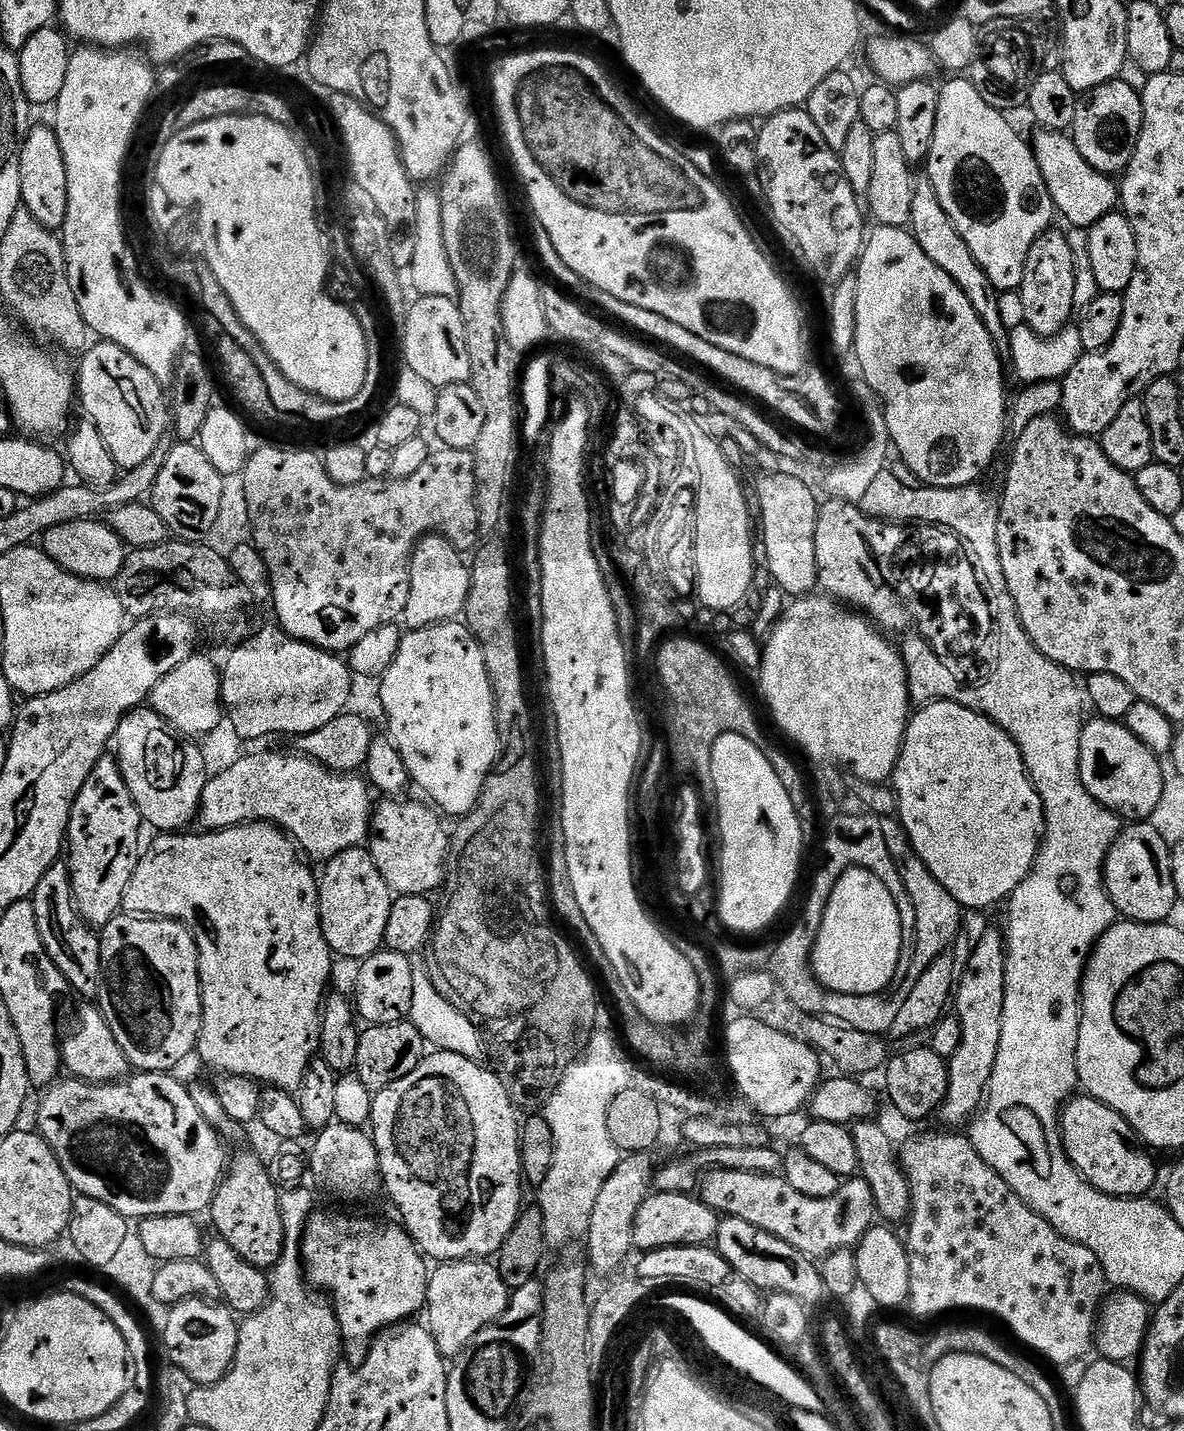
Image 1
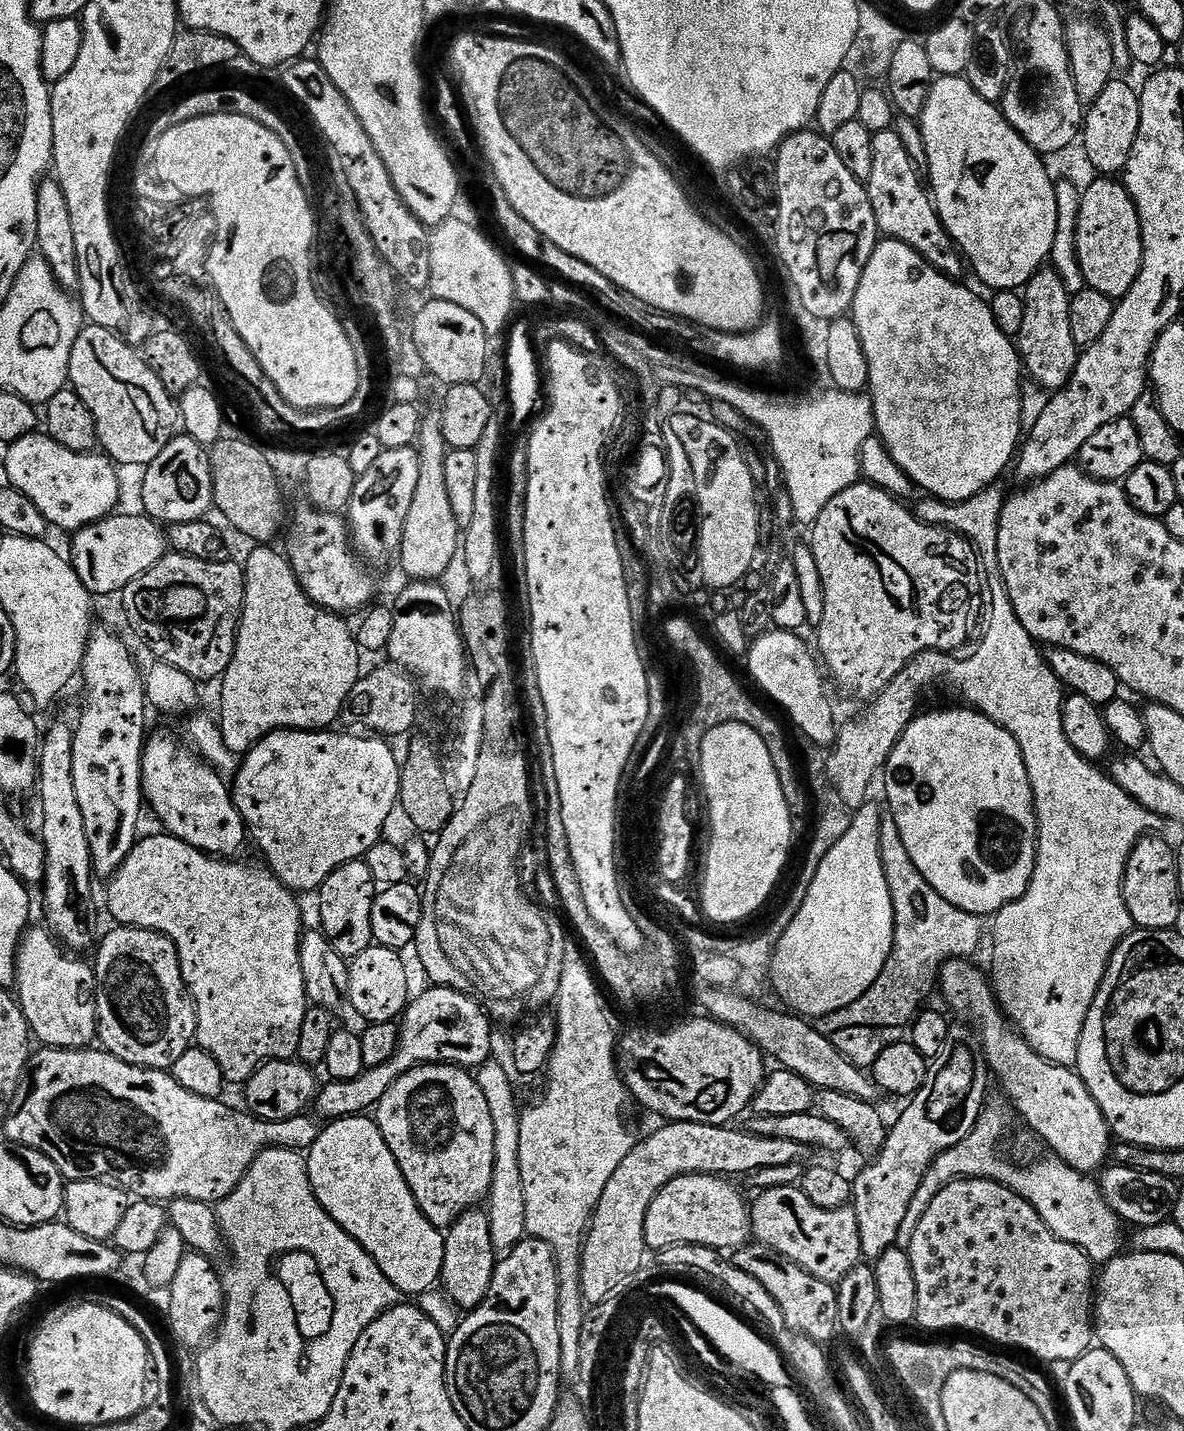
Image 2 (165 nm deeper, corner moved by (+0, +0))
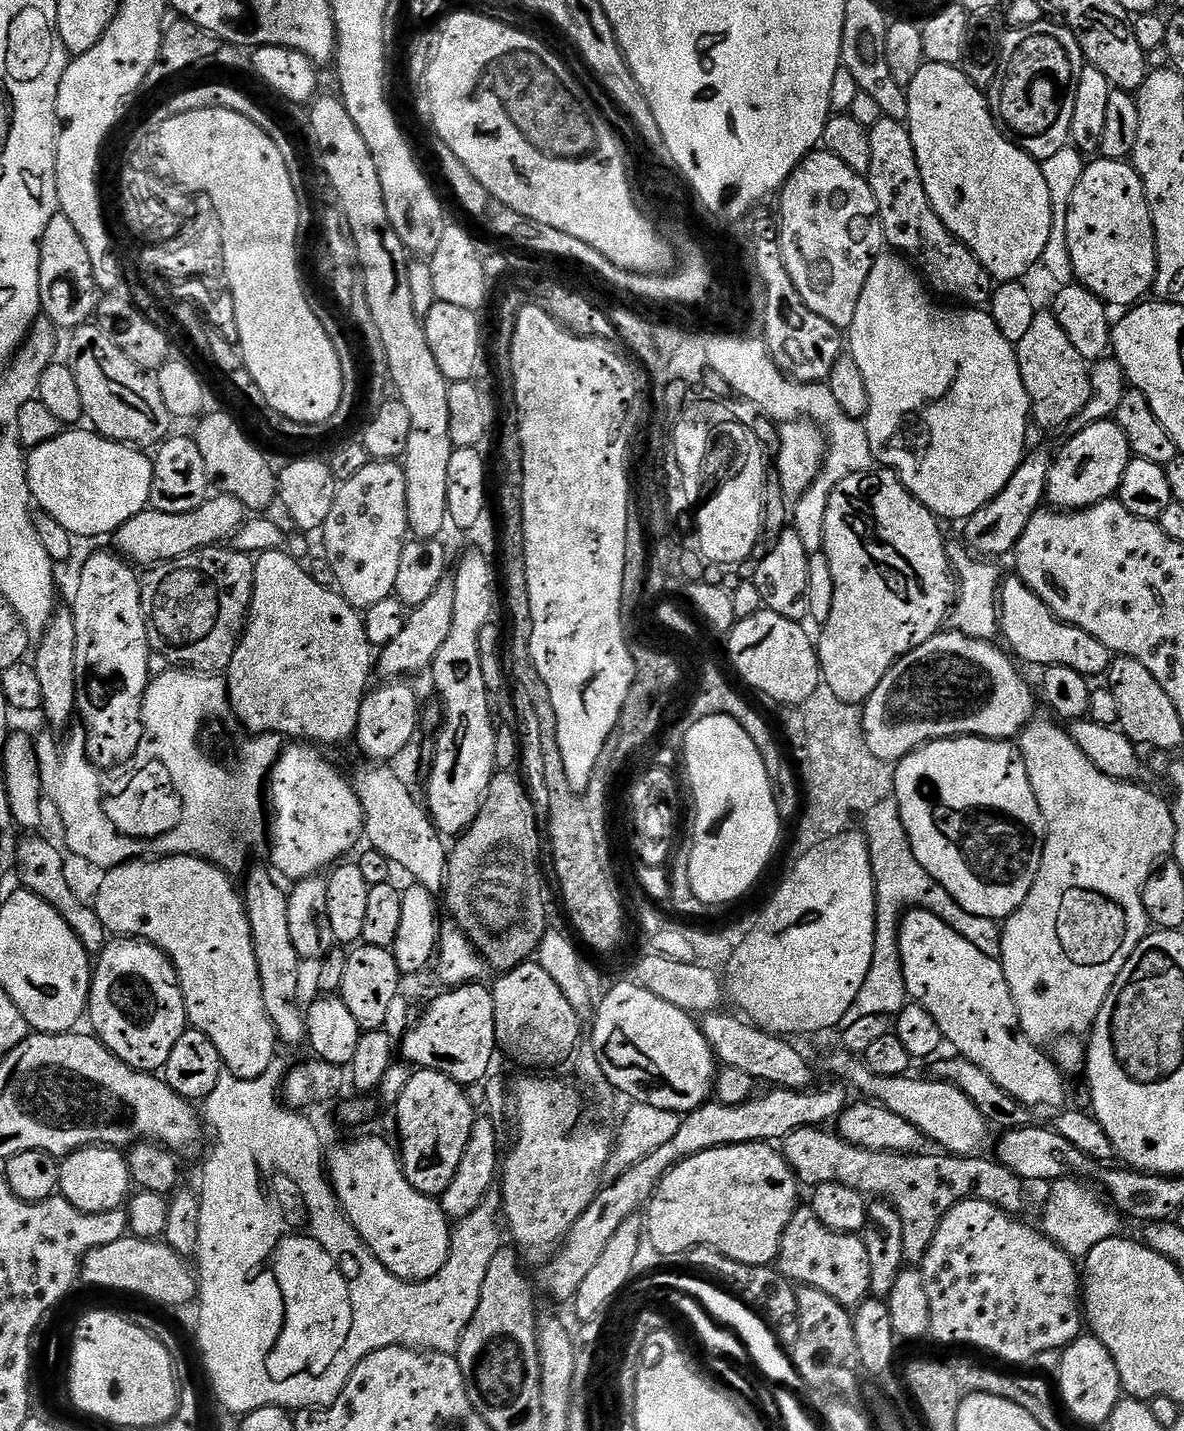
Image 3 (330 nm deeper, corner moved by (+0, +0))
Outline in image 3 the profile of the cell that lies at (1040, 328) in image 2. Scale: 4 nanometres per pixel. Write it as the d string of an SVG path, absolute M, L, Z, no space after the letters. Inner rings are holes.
M1051 310L1037 311L1030 331L1014 347L1032 407L1030 416L1037 427L1049 430L1075 421L1092 395L1090 364L1078 354L1078 350L1074 350L1070 338L1066 338L1066 330L1058 326L1058 318L1054 318Z

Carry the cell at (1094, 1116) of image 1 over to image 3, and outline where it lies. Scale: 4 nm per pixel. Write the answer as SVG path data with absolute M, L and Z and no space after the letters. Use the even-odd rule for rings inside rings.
M913 907L905 911L899 917L898 931L906 990L915 1003L930 1010L930 1015L934 1017L934 1022L938 1022L945 1041L949 1045L952 1043L956 1047L953 1049L970 1062L974 1062L974 1066L986 1070L986 1074L990 1074L990 1078L994 1078L994 1082L998 1082L998 1086L1002 1086L1014 1099L1029 1106L1039 1106L1041 1109L1042 1107L1059 1109L1065 1103L1063 1102L1065 1077L1056 1067L1055 1059L1049 1053L1047 1056L1044 1050L1033 1044L1020 1028L1016 1003L1010 994L1003 964L982 954L982 950L978 950L974 942L966 942L966 938L962 938L958 930L942 922L940 915L927 908Z

